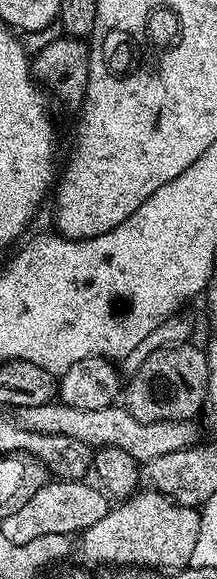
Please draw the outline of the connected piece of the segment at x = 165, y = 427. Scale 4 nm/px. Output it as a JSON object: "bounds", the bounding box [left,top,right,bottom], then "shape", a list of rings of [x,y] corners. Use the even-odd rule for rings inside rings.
{"bounds":[18,403,197,463],"shape":[[[53,403],[19,410],[18,421],[23,428],[50,435],[66,435],[89,447],[111,447],[126,451],[138,463],[158,459],[158,455],[170,455],[170,451],[191,449],[197,444],[196,421],[155,421],[142,423],[130,415],[127,408],[113,403],[98,411],[82,411],[78,407]],[[120,408],[120,409],[119,409]]]}

